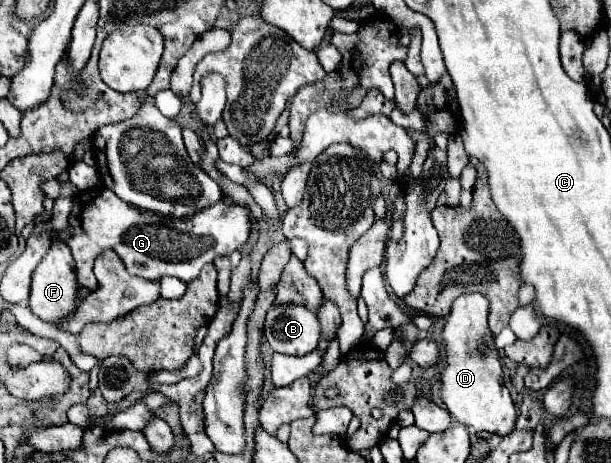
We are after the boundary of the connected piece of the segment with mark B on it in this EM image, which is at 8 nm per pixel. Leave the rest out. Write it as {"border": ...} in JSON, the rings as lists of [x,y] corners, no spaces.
{"border":[[[297,305],[271,307],[265,321],[265,339],[273,351],[285,355],[307,355],[319,345],[319,319]]]}

